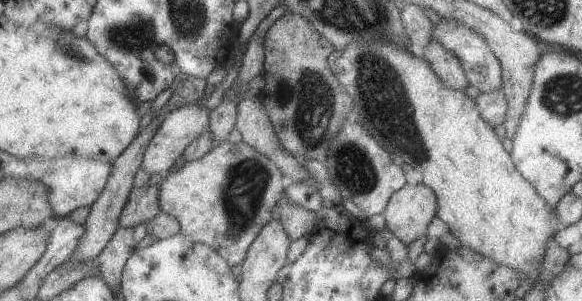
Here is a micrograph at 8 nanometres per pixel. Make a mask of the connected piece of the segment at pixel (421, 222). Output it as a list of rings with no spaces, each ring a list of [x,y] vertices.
[[[406,184],[389,199],[383,216],[388,231],[408,245],[427,235],[428,225],[437,216],[436,194],[422,184]]]

